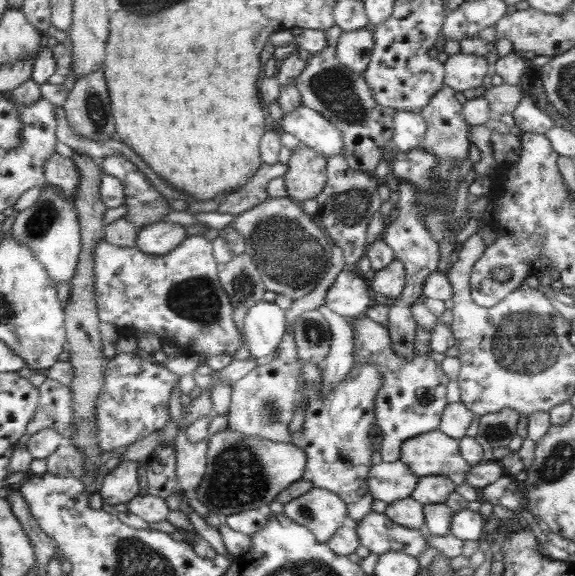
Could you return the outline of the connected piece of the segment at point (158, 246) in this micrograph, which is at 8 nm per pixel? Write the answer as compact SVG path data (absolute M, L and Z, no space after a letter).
M158 222L140 229L137 247L146 253L168 255L188 239L188 229L180 223Z

